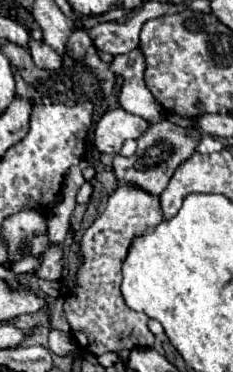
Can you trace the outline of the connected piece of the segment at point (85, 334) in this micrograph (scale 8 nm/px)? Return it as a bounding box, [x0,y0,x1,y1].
[65,184,163,356]

